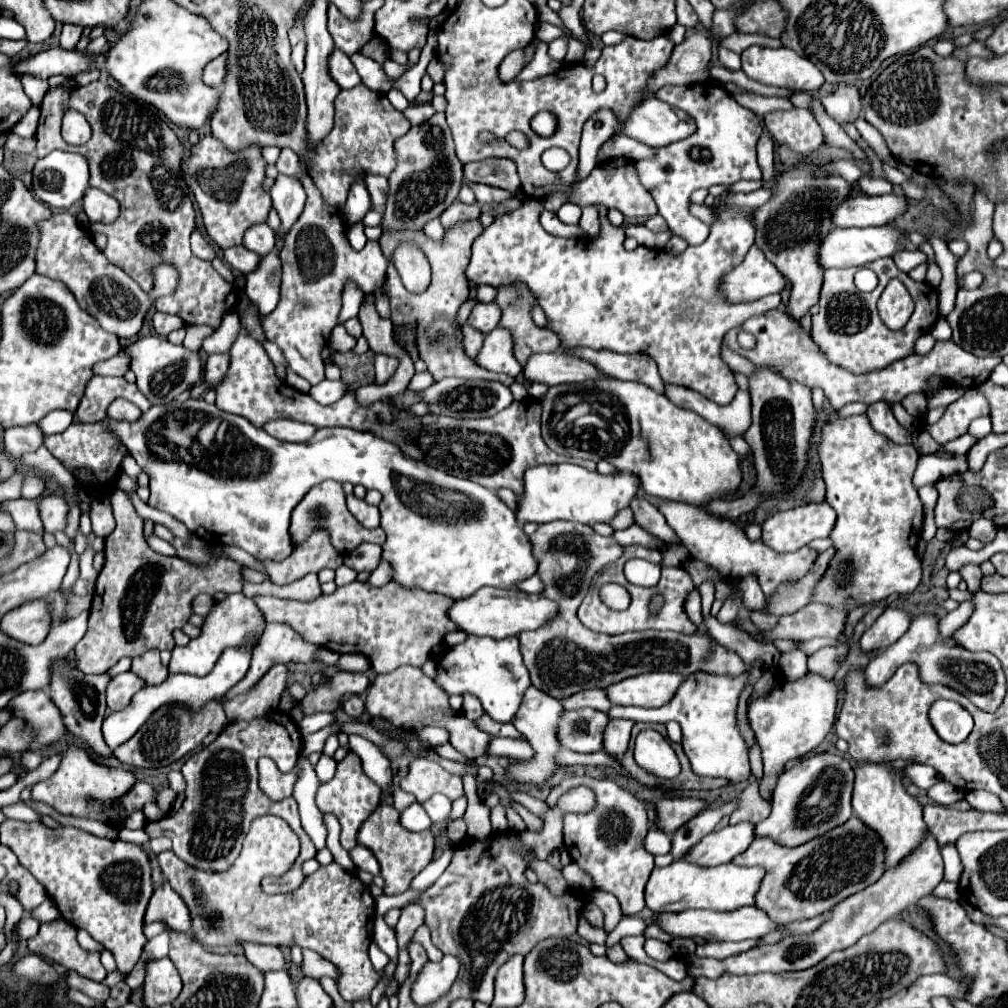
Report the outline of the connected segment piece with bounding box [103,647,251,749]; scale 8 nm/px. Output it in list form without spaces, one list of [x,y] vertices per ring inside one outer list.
[[[229,647],[223,651],[223,655],[219,657],[219,661],[215,663],[213,671],[205,677],[197,677],[197,675],[185,675],[185,673],[177,673],[177,675],[169,675],[161,685],[149,685],[143,687],[141,691],[137,691],[133,695],[133,701],[129,703],[129,707],[121,709],[121,711],[113,711],[105,717],[103,721],[103,737],[105,743],[109,745],[109,749],[119,747],[121,743],[125,743],[127,739],[131,739],[139,727],[161,707],[161,705],[189,705],[189,709],[201,709],[205,707],[209,701],[223,697],[235,683],[239,683],[247,669],[249,669],[249,661],[251,661],[251,649],[245,647]]]

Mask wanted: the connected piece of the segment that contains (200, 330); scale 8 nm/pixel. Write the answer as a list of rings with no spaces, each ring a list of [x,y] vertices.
[[[189,325],[186,327],[186,337],[183,346],[190,351],[199,352],[203,340],[213,332],[214,329],[207,325]]]

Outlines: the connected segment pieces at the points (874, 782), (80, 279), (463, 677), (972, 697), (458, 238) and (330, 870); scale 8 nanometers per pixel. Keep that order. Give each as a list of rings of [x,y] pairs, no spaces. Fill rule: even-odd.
[[[859,763],[855,767],[855,787],[853,787],[853,815],[857,815],[865,825],[881,835],[887,849],[885,865],[897,865],[905,855],[909,855],[925,839],[923,805],[907,793],[903,785],[903,773],[895,771],[889,763]]]
[[[69,211],[55,213],[51,219],[41,223],[37,273],[63,281],[79,301],[81,309],[97,317],[103,329],[115,333],[119,339],[133,339],[153,305],[153,295],[145,293],[123,269],[111,265],[95,247],[89,229],[81,229],[77,217]]]
[[[469,635],[465,643],[451,647],[443,659],[437,663],[437,685],[441,685],[449,695],[471,693],[479,697],[485,713],[497,721],[511,721],[523,701],[525,689],[531,685],[529,671],[523,665],[519,653],[519,639],[505,637],[493,641],[491,637]]]
[[[935,613],[917,615],[913,619],[909,631],[899,641],[895,641],[887,649],[883,649],[867,665],[867,669],[865,669],[867,683],[873,687],[879,687],[897,671],[897,667],[901,667],[907,661],[917,661],[921,681],[925,681],[927,685],[929,683],[931,685],[935,685],[935,683],[947,685],[949,689],[965,695],[981,711],[995,711],[1003,703],[1005,689],[1007,689],[1001,663],[997,661],[995,655],[991,655],[987,651],[973,653],[973,651],[957,647],[953,637],[941,637],[941,633],[937,633],[937,621],[939,621],[939,617]]]
[[[479,219],[475,221],[461,221],[457,225],[453,225],[451,229],[445,231],[445,237],[441,241],[433,241],[429,239],[423,231],[393,231],[393,233],[383,233],[379,243],[381,249],[387,257],[391,257],[393,249],[403,243],[403,241],[413,241],[419,243],[421,249],[425,251],[425,255],[431,261],[431,269],[433,269],[433,279],[427,291],[415,295],[409,293],[403,283],[401,277],[397,273],[397,269],[393,267],[393,263],[389,263],[387,269],[387,277],[385,277],[385,287],[387,287],[387,295],[389,295],[389,305],[391,305],[391,321],[394,325],[404,326],[406,324],[415,323],[415,343],[417,343],[417,351],[419,357],[427,363],[429,373],[435,377],[435,381],[441,381],[445,377],[461,377],[461,379],[489,379],[489,381],[501,381],[503,385],[511,385],[513,379],[507,373],[489,373],[487,369],[481,369],[479,365],[475,365],[473,359],[469,359],[463,351],[461,339],[457,341],[455,333],[457,329],[461,329],[455,321],[459,307],[469,299],[469,281],[465,277],[465,269],[469,265],[469,257],[471,257],[471,245],[473,241],[483,233],[483,225]]]
[[[163,851],[157,855],[157,859],[165,879],[189,907],[189,935],[193,935],[197,943],[209,947],[239,947],[239,943],[251,941],[313,949],[339,967],[341,975],[337,983],[343,989],[339,993],[345,1001],[353,1003],[371,995],[371,989],[379,981],[379,975],[369,961],[375,899],[369,887],[361,883],[355,873],[345,871],[333,861],[331,865],[325,865],[309,875],[301,889],[285,895],[267,895],[263,893],[261,885],[257,885],[257,873],[251,875],[245,861],[235,861],[235,865],[223,873],[209,873],[191,869],[187,863],[177,859],[173,851]]]

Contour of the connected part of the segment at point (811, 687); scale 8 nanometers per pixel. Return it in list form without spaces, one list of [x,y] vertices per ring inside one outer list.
[[[805,675],[793,683],[779,681],[779,685],[771,693],[753,701],[749,707],[749,721],[763,751],[763,781],[775,785],[789,759],[803,757],[817,749],[835,723],[835,711],[837,685],[817,675]]]

